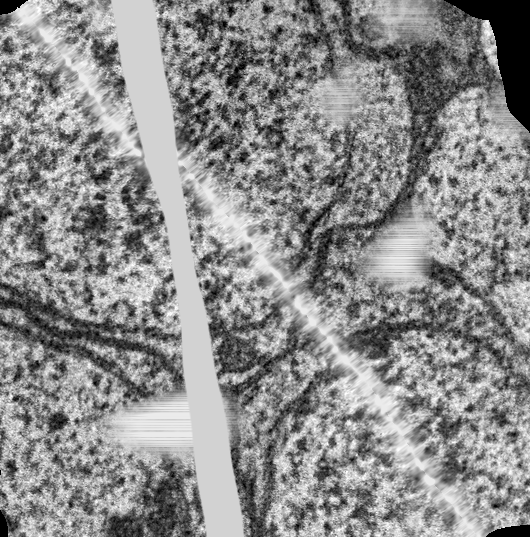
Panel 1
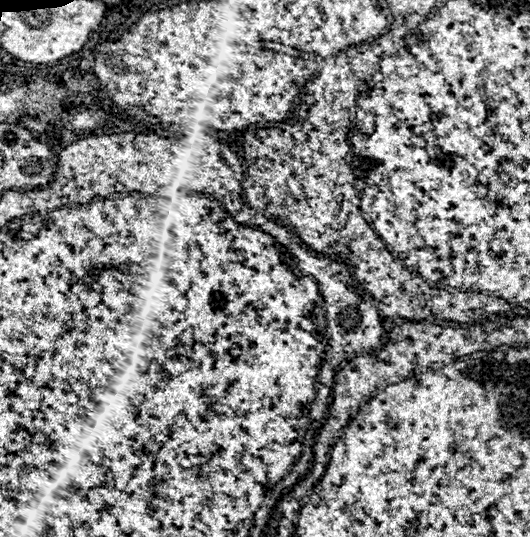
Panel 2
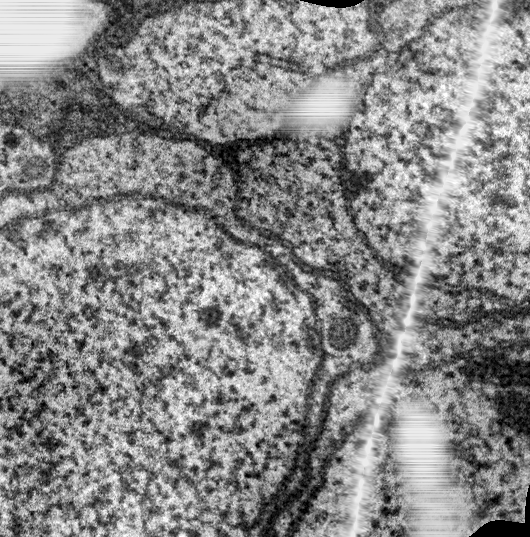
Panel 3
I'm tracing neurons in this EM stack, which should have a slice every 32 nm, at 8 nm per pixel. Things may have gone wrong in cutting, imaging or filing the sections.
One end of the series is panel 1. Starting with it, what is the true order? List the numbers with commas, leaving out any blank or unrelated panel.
1, 3, 2

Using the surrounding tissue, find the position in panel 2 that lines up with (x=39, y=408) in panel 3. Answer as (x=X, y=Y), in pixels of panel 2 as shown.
(x=38, y=406)

